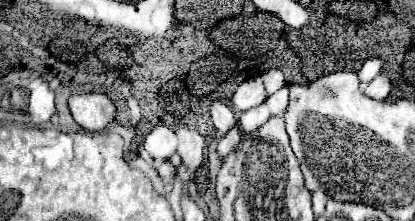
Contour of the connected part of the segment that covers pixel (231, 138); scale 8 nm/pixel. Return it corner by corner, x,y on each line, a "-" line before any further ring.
234,126
234,128
220,140
220,144
218,144
218,154
220,154
220,156
228,156
228,154
238,146
240,140
242,140
242,132
240,132
238,126

